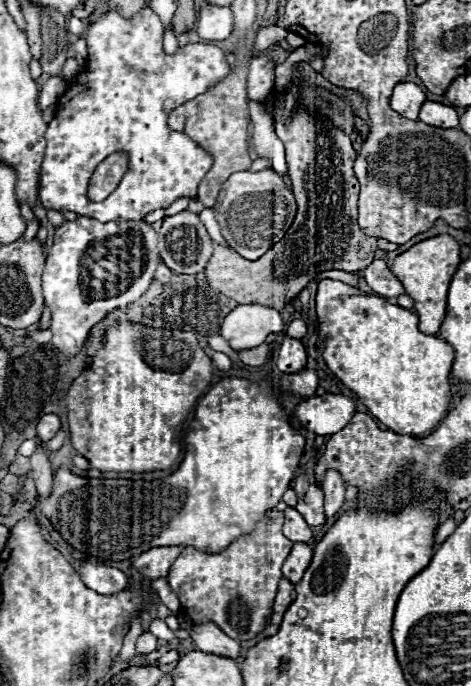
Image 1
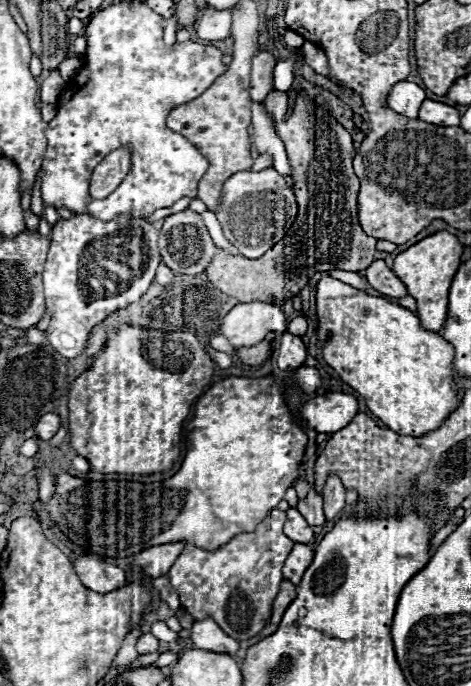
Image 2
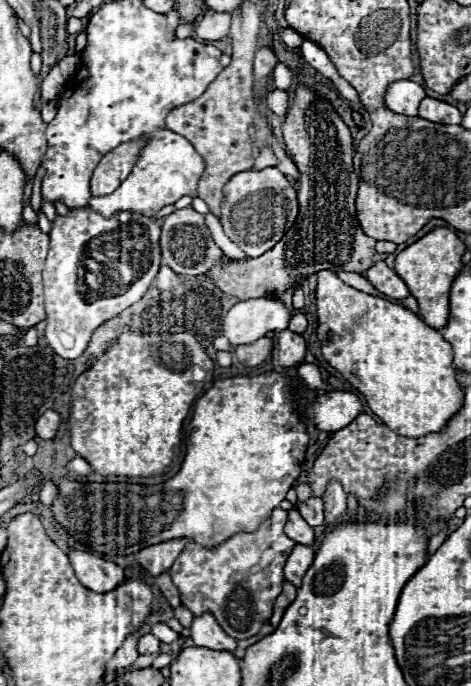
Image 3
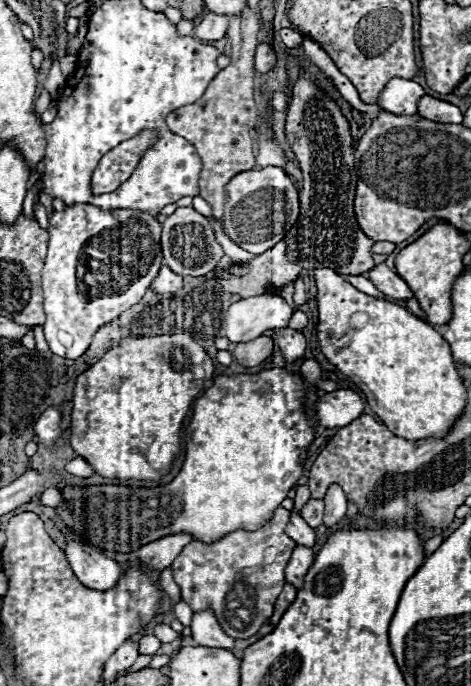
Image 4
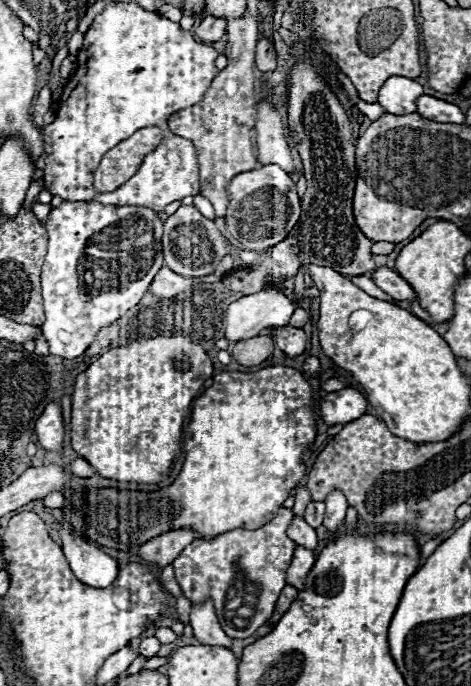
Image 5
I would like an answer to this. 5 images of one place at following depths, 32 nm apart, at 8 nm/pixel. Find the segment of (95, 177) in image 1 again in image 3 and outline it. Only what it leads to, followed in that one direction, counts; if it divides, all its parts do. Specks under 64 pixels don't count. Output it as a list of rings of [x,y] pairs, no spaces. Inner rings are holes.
[[[126,142],[108,152],[92,174],[92,196],[106,196],[114,192],[122,180],[128,178],[134,160],[140,152],[140,144]]]

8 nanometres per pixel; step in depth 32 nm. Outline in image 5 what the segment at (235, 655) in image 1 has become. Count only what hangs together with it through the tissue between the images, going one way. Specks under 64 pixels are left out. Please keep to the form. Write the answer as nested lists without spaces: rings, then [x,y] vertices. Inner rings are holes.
[[[210,600],[204,602],[202,606],[192,606],[190,626],[194,630],[194,638],[204,646],[224,646],[224,648],[232,646],[232,638],[228,638],[220,628]]]

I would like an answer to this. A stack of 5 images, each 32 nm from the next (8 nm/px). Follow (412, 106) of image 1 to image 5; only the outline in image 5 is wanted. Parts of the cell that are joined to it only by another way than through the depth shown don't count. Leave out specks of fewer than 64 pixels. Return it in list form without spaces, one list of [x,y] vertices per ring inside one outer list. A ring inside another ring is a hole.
[[[392,76],[386,80],[382,88],[382,106],[390,114],[412,114],[416,112],[416,98],[424,94],[424,88],[402,76]]]

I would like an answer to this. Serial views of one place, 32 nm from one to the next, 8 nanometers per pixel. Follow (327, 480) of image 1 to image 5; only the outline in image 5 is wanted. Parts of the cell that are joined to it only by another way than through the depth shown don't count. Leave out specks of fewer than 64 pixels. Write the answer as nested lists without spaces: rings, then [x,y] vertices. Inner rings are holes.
[[[332,490],[324,502],[326,502],[324,526],[326,526],[326,530],[336,532],[342,526],[344,516],[346,516],[346,508],[348,508],[346,498],[344,498],[344,494],[340,494],[340,490]]]

